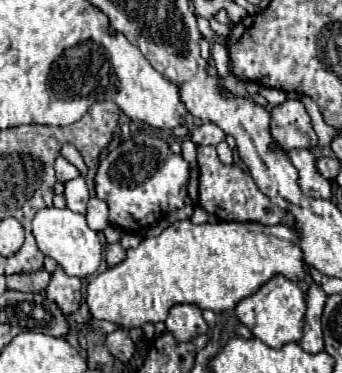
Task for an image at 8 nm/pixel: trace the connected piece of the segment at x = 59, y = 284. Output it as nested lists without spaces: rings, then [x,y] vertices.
[[[59,266],[53,276],[51,282],[45,290],[47,298],[51,298],[65,314],[73,314],[79,308],[81,302],[81,280],[67,276],[63,272],[63,268]]]

